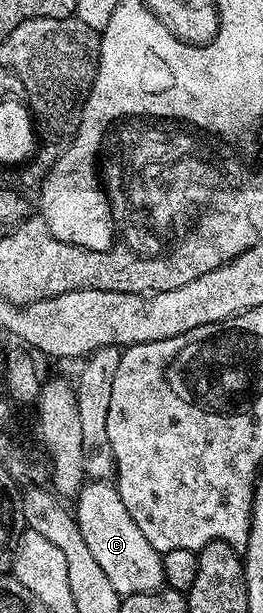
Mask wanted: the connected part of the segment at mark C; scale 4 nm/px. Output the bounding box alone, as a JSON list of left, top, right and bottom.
[76,479,165,597]

